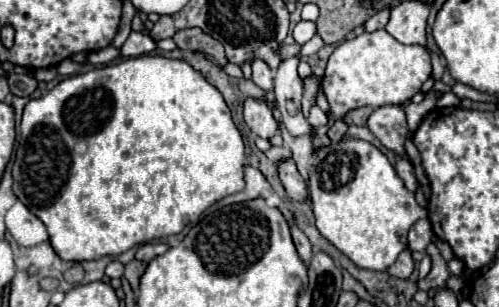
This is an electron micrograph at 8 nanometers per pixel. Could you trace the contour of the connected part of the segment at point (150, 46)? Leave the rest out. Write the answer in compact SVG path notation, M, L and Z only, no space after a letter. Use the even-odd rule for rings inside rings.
M131 32L127 42L121 46L121 56L123 58L135 58L135 56L143 56L143 54L149 54L157 50L157 44L155 40L149 36L149 34L143 34L143 32Z

